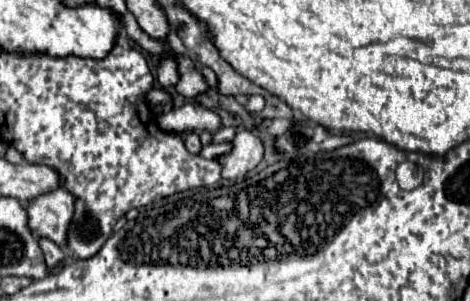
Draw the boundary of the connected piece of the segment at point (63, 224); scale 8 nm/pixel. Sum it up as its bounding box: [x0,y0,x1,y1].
[24,189,72,247]

